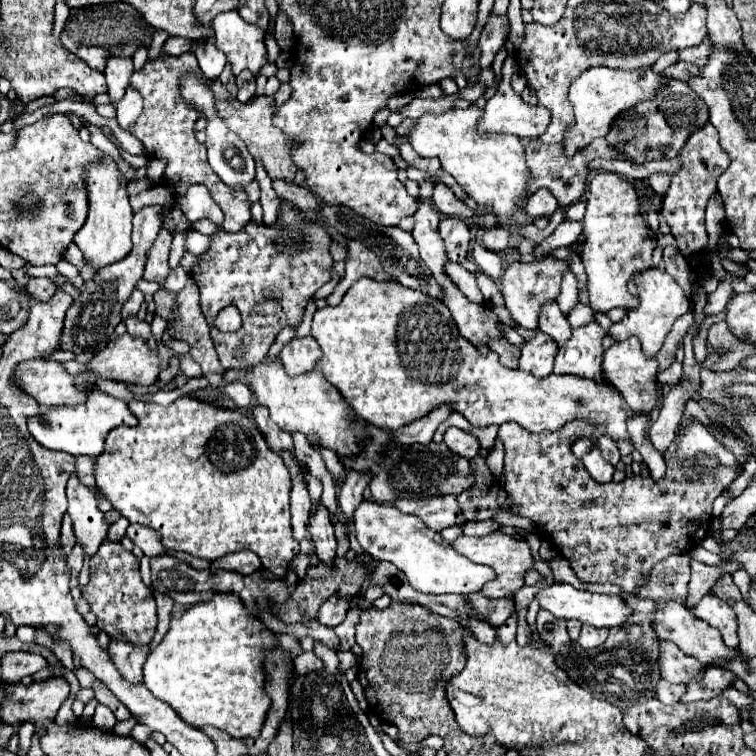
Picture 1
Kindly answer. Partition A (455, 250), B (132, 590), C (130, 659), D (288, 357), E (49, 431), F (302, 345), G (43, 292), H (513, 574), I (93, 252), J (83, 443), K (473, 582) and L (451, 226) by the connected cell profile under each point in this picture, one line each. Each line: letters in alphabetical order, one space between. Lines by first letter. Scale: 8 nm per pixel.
A L
B
C
D F
E J
G
H
I
K

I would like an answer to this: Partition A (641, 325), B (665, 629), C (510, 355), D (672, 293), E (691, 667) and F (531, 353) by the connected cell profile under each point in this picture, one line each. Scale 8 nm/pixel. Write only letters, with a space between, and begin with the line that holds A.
A D
B
C
E
F

